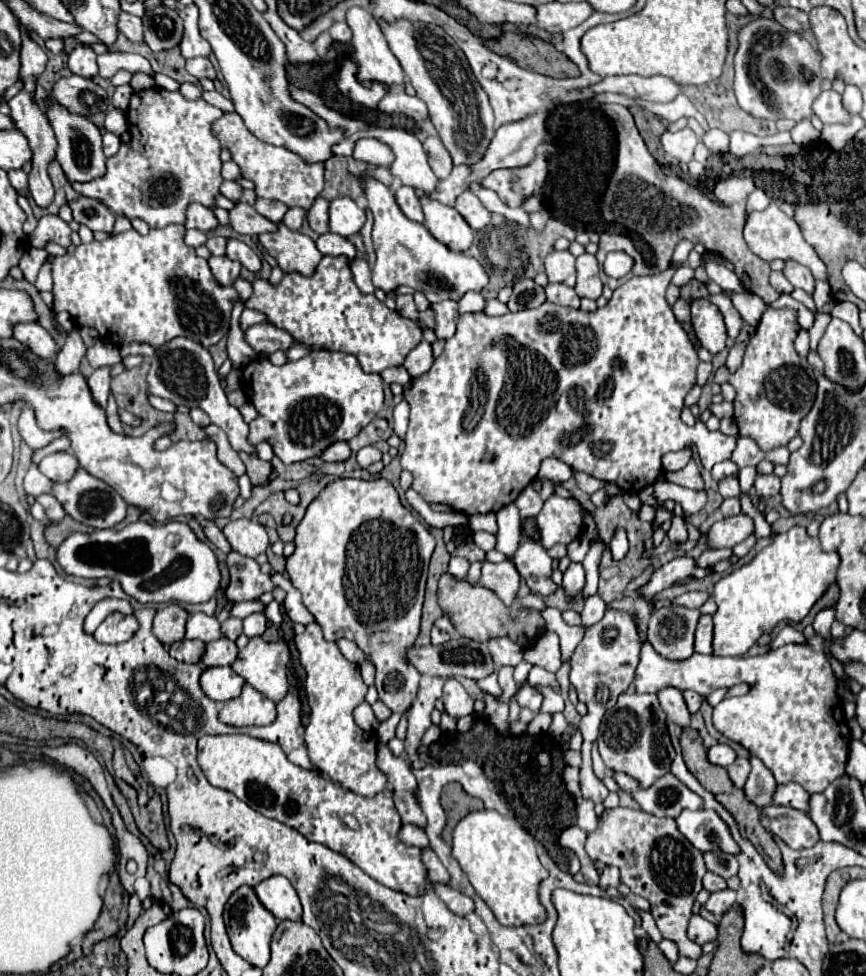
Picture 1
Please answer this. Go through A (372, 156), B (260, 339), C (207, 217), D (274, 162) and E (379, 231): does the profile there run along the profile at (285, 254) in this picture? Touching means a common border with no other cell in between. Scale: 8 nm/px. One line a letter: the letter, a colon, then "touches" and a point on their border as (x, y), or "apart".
A: apart
B: apart
C: apart
D: apart
E: apart

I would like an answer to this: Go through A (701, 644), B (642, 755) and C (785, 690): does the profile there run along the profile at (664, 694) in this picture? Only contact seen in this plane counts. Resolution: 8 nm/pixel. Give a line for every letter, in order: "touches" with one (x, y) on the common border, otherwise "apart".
A: apart
B: touches (661, 707)
C: touches (670, 685)

